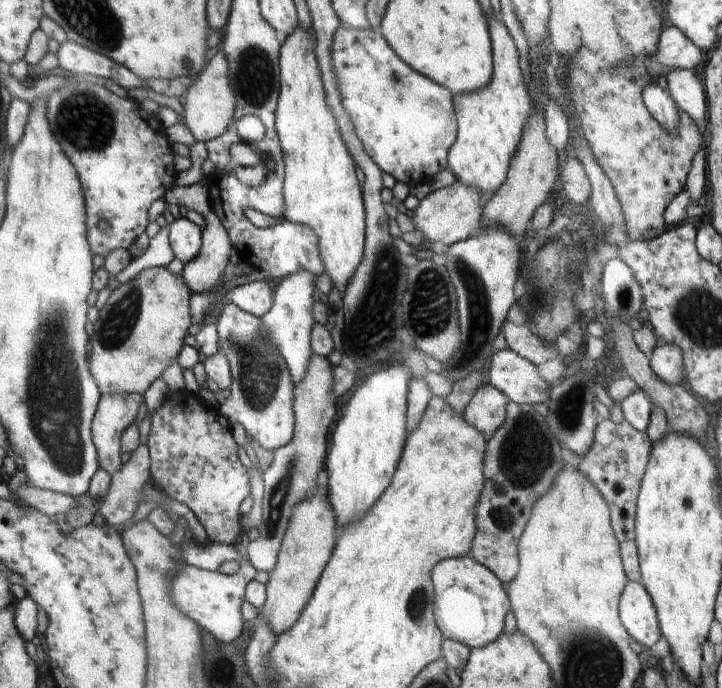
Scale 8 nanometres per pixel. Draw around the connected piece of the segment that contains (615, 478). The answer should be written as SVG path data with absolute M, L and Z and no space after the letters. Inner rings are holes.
M602 418L596 428L595 442L578 462L578 470L592 480L610 508L611 525L618 542L635 540L635 512L638 510L639 490L651 459L653 445L647 432L632 428L628 421L616 423Z

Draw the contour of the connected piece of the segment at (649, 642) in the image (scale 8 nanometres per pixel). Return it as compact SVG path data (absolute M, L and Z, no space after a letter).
M628 580L618 602L618 614L622 625L628 629L638 646L652 648L660 640L656 608L641 582Z

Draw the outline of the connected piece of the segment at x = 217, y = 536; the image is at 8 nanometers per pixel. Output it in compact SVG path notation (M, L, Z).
M183 390L169 392L152 415L147 446L151 458L150 479L166 492L167 497L185 504L202 524L207 538L214 543L233 545L240 536L240 502L250 494L248 472L238 460L238 446L230 432L230 422L219 411L219 405L204 404L198 394Z

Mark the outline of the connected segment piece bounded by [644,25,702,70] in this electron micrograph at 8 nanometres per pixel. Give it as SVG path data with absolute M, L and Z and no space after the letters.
M668 25L660 34L658 50L644 60L644 68L658 62L666 68L692 70L698 66L700 60L701 50L684 36L684 32L678 32L676 26Z

